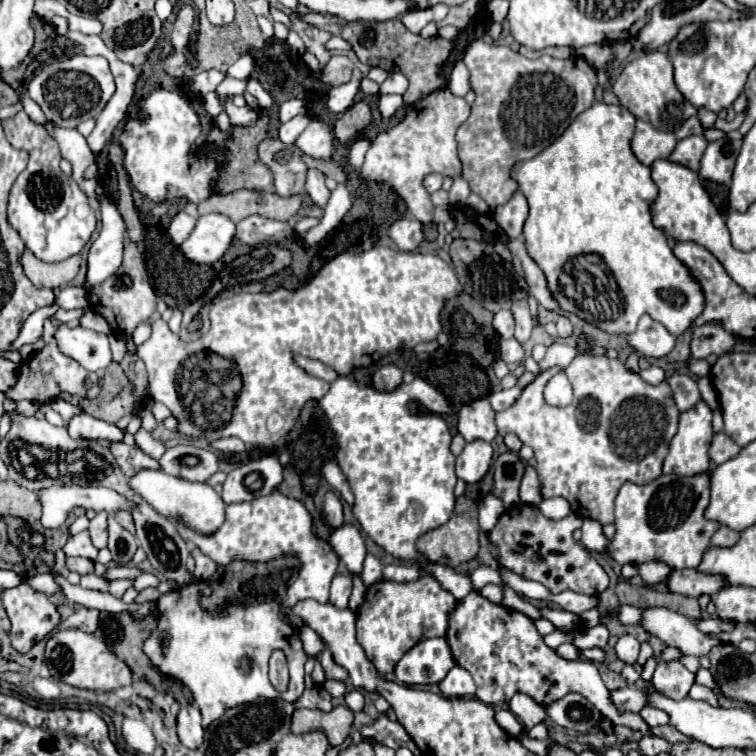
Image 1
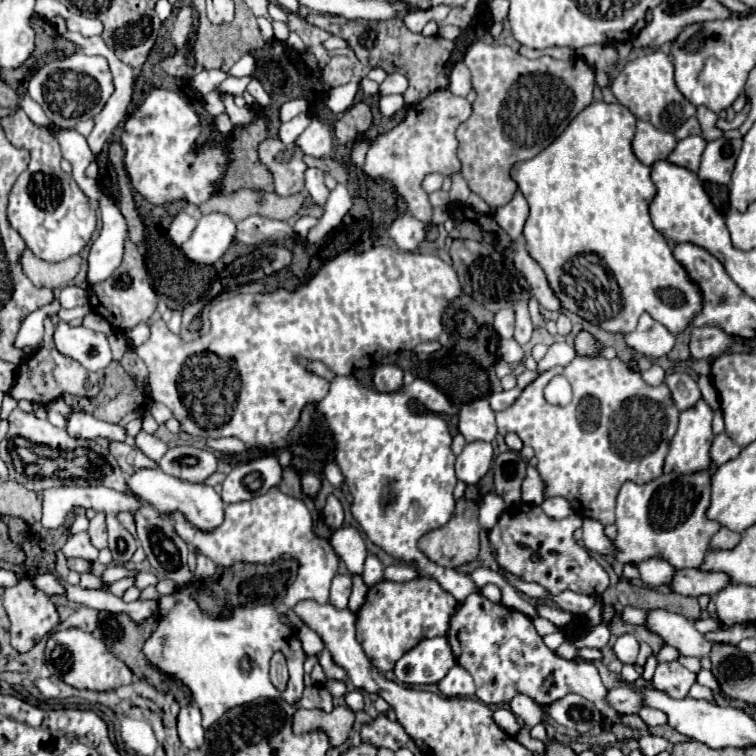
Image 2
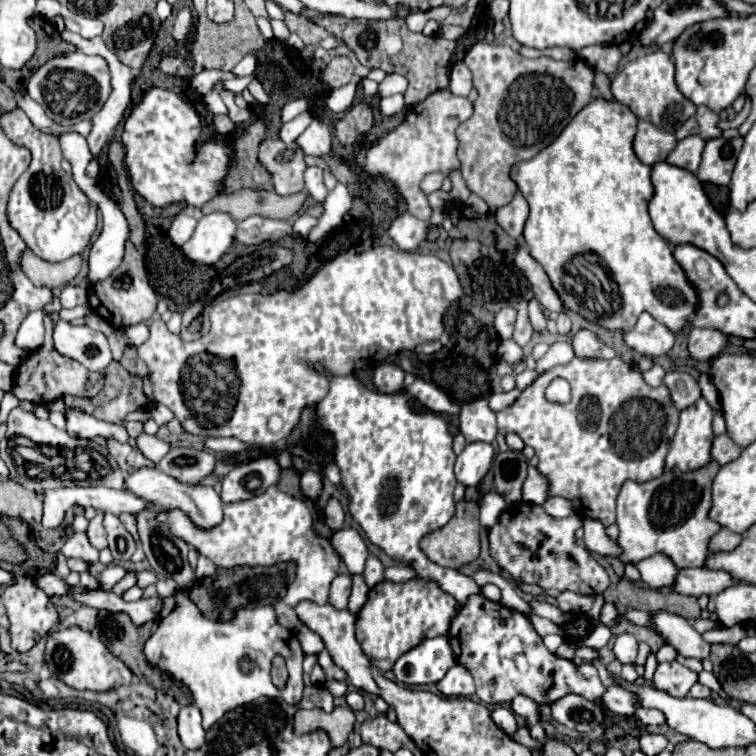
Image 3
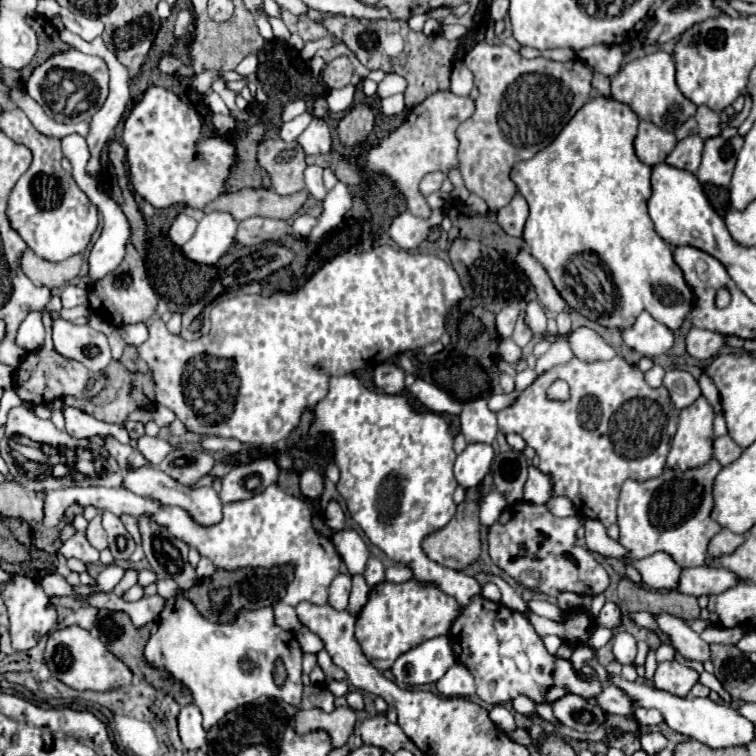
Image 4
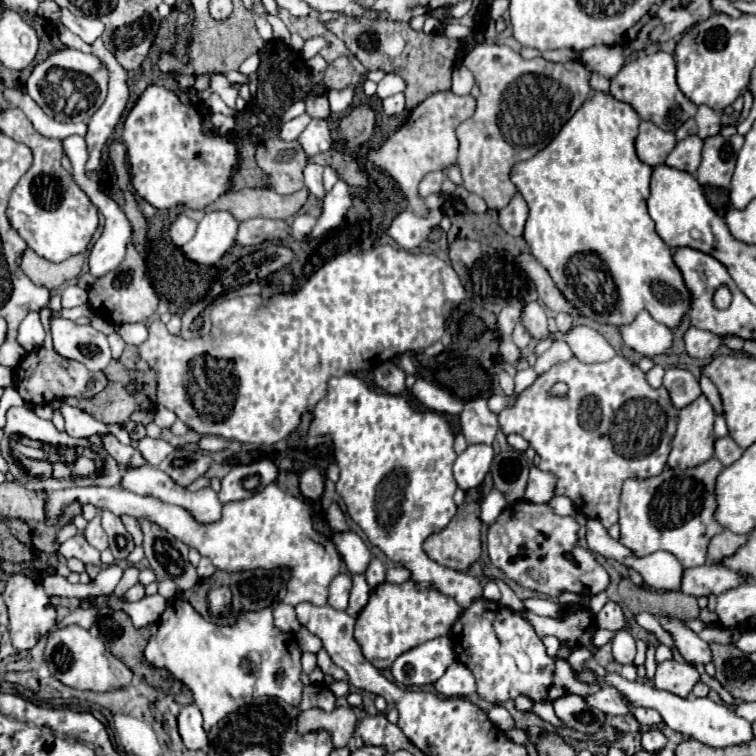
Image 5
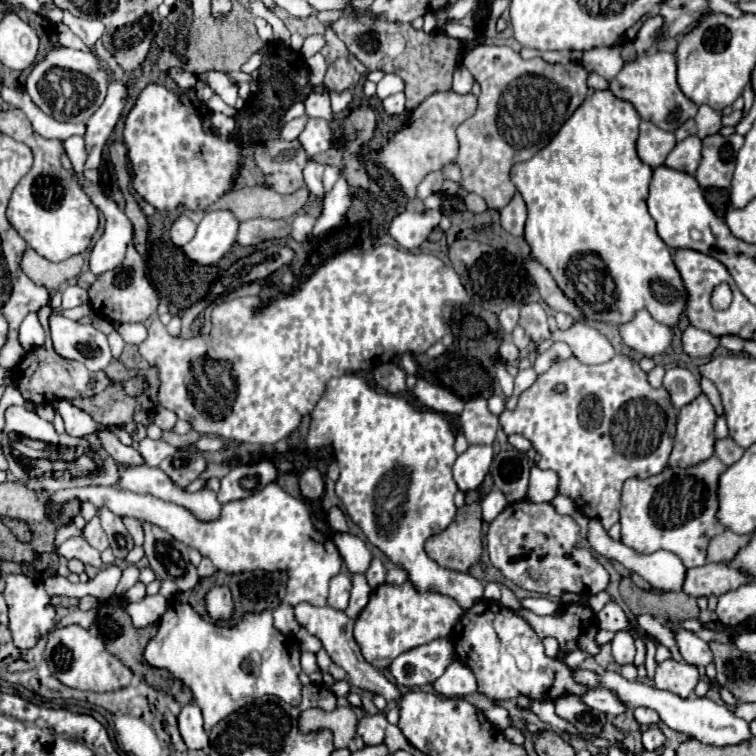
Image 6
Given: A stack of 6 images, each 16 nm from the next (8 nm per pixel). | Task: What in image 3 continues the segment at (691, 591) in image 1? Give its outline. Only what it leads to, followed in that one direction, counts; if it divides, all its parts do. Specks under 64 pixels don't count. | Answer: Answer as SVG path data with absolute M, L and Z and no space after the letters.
M684 568L678 572L672 590L686 596L702 596L702 594L720 594L724 588L732 586L734 580L728 572L722 570L706 570L706 568Z

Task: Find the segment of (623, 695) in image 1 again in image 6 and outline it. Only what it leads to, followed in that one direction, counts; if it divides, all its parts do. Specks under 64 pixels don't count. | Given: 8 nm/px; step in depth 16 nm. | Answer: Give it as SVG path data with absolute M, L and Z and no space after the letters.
M600 688L596 692L588 692L580 696L590 708L596 708L604 714L624 714L628 706L616 696L616 692L608 692L608 688Z

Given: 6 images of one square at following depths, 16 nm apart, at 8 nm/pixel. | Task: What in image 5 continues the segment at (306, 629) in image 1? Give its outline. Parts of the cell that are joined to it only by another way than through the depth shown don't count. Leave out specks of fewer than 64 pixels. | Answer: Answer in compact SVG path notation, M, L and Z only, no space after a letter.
M300 628L300 630L298 630L296 640L298 640L302 652L312 652L312 654L316 654L318 650L322 650L322 640L320 640L318 636L314 636L312 632L308 632L306 628Z

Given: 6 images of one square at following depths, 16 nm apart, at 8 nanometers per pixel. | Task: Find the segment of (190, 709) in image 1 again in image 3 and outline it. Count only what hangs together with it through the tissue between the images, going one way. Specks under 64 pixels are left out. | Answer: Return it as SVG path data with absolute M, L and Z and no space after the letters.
M188 704L178 714L178 734L186 748L196 750L204 746L204 728L202 728L202 716L196 704Z

